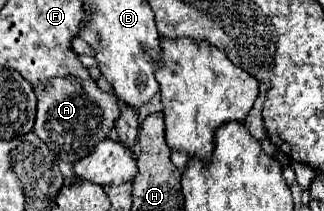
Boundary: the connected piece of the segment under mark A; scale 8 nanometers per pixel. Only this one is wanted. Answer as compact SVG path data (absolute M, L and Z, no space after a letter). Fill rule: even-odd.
M52 79L50 83L36 87L36 97L38 113L34 133L50 147L50 151L54 151L60 161L68 163L76 163L78 159L90 155L90 151L94 151L94 147L108 137L120 115L118 99L112 93L100 91L94 79Z

